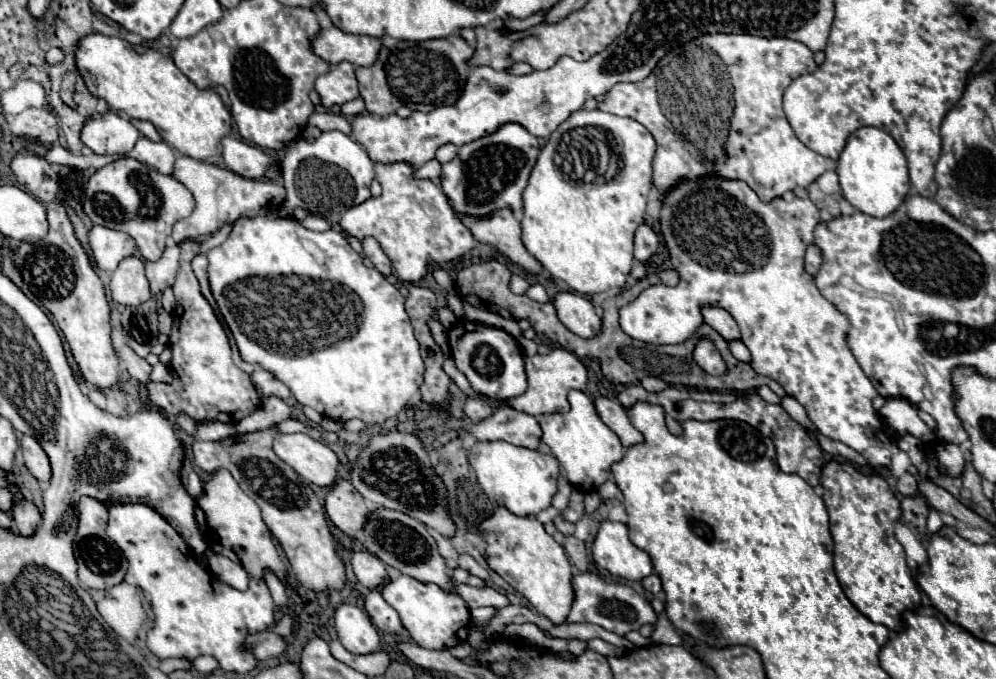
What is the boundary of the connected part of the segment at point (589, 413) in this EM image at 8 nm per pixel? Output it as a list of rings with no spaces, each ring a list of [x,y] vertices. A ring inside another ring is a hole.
[[[582,390],[568,392],[570,410],[566,414],[544,414],[540,418],[542,442],[550,446],[552,454],[558,458],[560,466],[566,470],[568,480],[582,492],[592,492],[610,480],[610,466],[624,456],[624,446],[620,438],[600,420],[594,402]]]

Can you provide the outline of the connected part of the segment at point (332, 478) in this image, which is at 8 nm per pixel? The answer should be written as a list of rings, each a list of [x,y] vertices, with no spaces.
[[[278,434],[274,440],[274,452],[292,466],[304,482],[332,488],[338,478],[340,462],[336,452],[306,434]]]

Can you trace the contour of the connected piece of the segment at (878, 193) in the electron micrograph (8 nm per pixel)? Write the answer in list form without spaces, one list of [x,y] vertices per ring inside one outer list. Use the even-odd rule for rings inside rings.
[[[864,126],[852,132],[838,158],[836,172],[840,176],[840,188],[844,198],[858,212],[874,218],[886,218],[888,214],[892,214],[902,204],[904,196],[910,192],[910,178],[904,152],[896,144],[896,140],[880,128]]]

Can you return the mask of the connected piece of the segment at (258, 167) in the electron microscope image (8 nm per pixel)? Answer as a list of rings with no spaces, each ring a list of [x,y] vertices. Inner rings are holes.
[[[224,138],[222,146],[224,146],[222,158],[226,160],[226,166],[244,178],[252,180],[264,178],[266,172],[278,164],[274,156],[270,156],[258,146],[250,146],[244,140]]]

